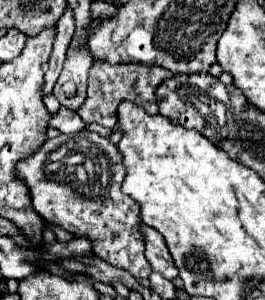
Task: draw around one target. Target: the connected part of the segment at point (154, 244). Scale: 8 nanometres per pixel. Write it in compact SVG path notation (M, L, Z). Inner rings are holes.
M142 225L142 233L146 233L146 259L150 261L152 271L158 271L160 275L164 275L170 281L176 279L178 269L176 269L168 249L166 249L164 237L158 231L154 231L154 229L146 227L146 225Z

